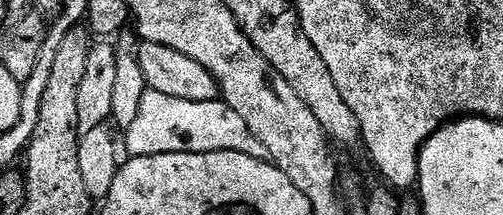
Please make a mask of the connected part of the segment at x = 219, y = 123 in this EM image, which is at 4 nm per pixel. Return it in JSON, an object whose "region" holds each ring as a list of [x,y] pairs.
{"region":[[[147,89],[140,100],[136,120],[124,131],[124,150],[130,158],[143,158],[157,154],[207,154],[208,152],[240,152],[265,162],[268,148],[248,132],[248,124],[228,104],[221,100],[193,102],[164,96],[164,92]]]}

